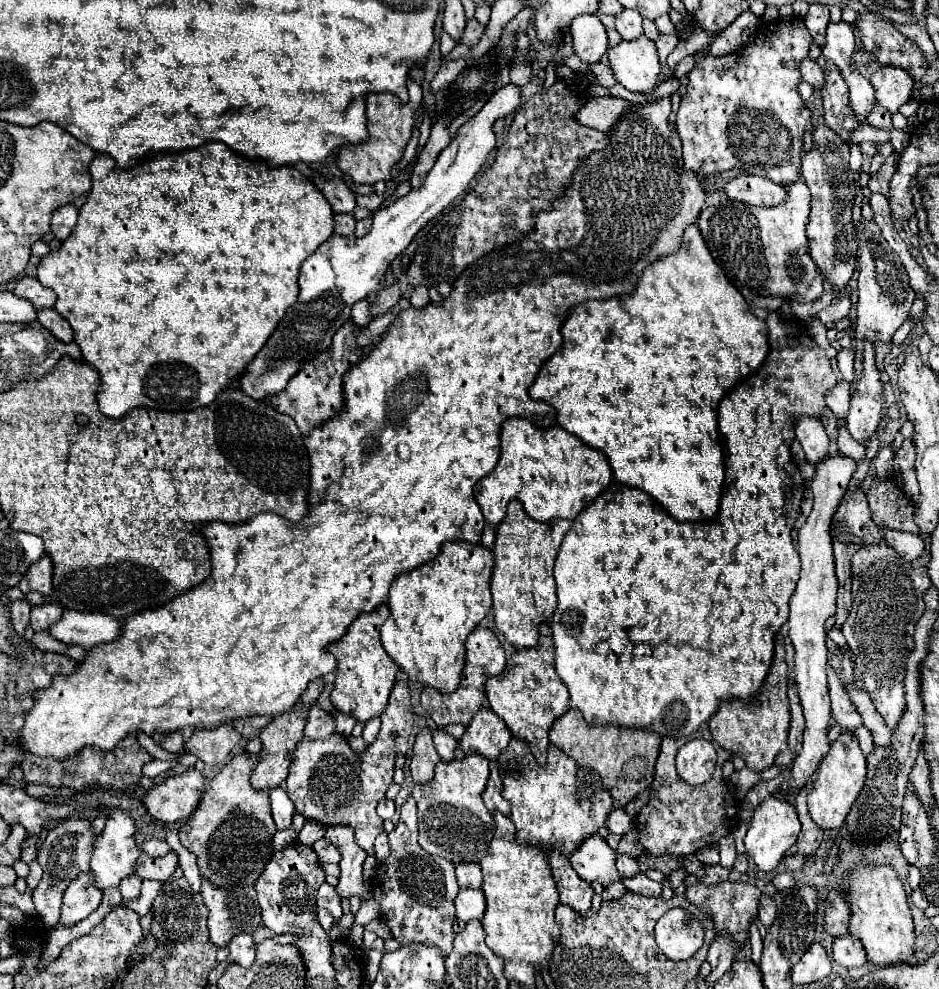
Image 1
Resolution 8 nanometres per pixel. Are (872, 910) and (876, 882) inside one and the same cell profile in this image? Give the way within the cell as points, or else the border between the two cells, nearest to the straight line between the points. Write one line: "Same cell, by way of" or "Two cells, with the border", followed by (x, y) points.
Same cell, by way of (872, 894)

